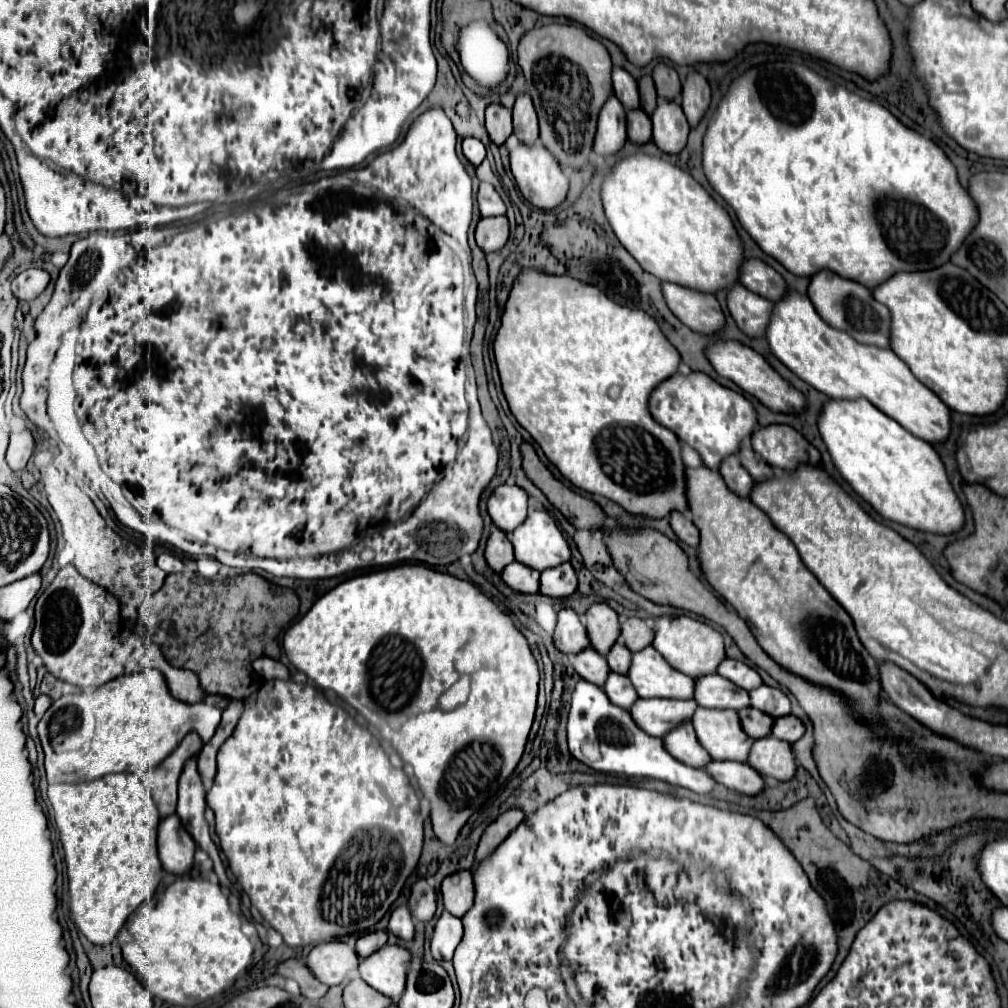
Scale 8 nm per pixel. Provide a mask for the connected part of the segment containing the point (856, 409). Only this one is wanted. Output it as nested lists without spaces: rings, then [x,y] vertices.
[[[828,400],[824,404],[822,416],[818,418],[818,430],[820,436],[840,470],[840,474],[848,480],[848,484],[856,490],[860,498],[864,498],[884,520],[898,522],[902,526],[930,532],[930,534],[956,534],[964,528],[964,508],[958,500],[946,468],[938,456],[938,452],[924,442],[922,438],[916,438],[908,430],[904,430],[896,420],[880,412],[876,406],[872,406],[868,400]]]

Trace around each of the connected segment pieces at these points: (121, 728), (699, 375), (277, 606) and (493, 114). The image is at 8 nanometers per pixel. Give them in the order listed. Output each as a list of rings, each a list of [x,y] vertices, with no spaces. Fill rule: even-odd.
[[[146,668],[146,672],[140,672],[140,674],[136,672],[136,674],[118,676],[94,690],[66,694],[46,710],[46,714],[38,724],[40,742],[46,754],[44,766],[46,766],[48,784],[88,782],[88,780],[96,780],[116,772],[130,772],[142,778],[150,768],[158,766],[166,756],[170,756],[170,752],[174,752],[174,748],[190,730],[196,730],[200,738],[208,742],[220,724],[220,716],[222,716],[222,708],[218,706],[210,706],[204,702],[186,704],[176,700],[170,694],[170,688],[162,672],[154,668]]]
[[[676,372],[664,380],[664,384],[658,384],[650,394],[648,410],[658,424],[690,444],[712,470],[718,470],[720,462],[734,454],[744,436],[750,436],[756,426],[756,410],[752,404],[742,394],[718,384],[704,372],[690,372],[688,376]]]
[[[178,572],[170,574],[164,588],[152,596],[152,600],[144,602],[140,608],[140,630],[150,634],[162,648],[166,660],[178,668],[190,668],[198,674],[200,684],[208,694],[228,696],[232,700],[248,698],[258,686],[260,678],[250,666],[254,658],[264,656],[264,626],[266,626],[266,656],[280,658],[278,636],[290,624],[290,620],[298,614],[300,600],[294,590],[270,584],[266,578],[258,574],[236,574],[226,576],[224,580],[208,580],[198,572]],[[170,620],[172,630],[160,630],[160,622]]]
[[[490,104],[486,108],[486,130],[490,140],[496,146],[502,146],[512,134],[512,112],[500,104]]]

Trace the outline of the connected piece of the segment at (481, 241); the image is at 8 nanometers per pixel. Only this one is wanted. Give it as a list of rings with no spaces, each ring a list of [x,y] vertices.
[[[490,216],[482,218],[476,226],[476,244],[486,252],[500,250],[506,244],[508,234],[508,218],[506,216]]]

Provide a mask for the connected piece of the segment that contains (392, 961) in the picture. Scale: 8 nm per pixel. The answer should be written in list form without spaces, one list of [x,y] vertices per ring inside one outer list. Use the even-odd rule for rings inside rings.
[[[386,944],[360,962],[360,976],[374,990],[398,1002],[406,988],[406,966],[410,966],[410,962],[412,956],[406,948]]]

